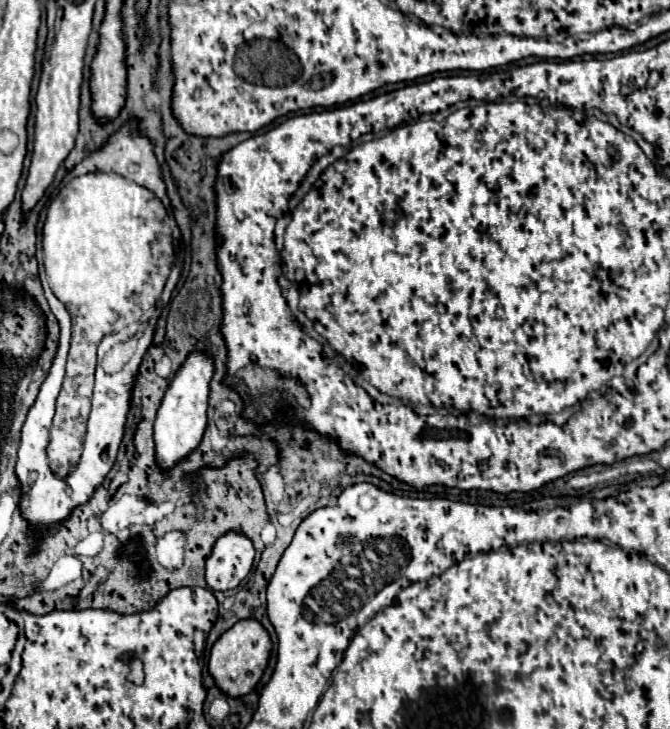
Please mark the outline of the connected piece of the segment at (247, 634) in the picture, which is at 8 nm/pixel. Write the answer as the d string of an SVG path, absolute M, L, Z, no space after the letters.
M241 619L229 631L225 631L211 649L209 671L215 677L219 689L229 697L247 695L263 677L271 657L271 635L257 619Z

